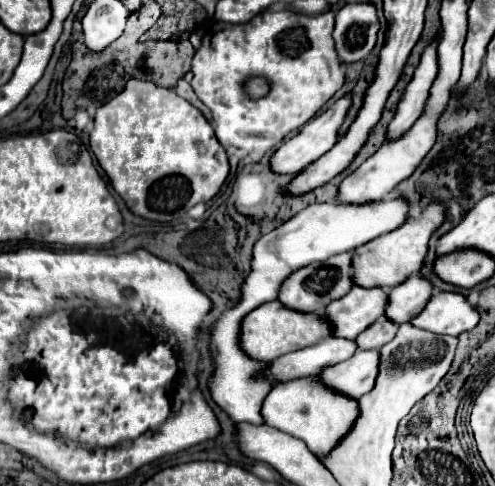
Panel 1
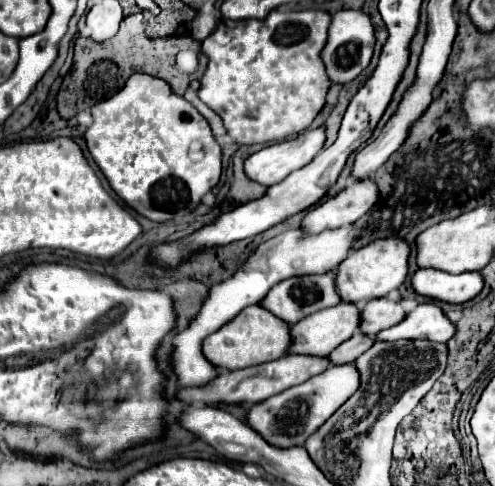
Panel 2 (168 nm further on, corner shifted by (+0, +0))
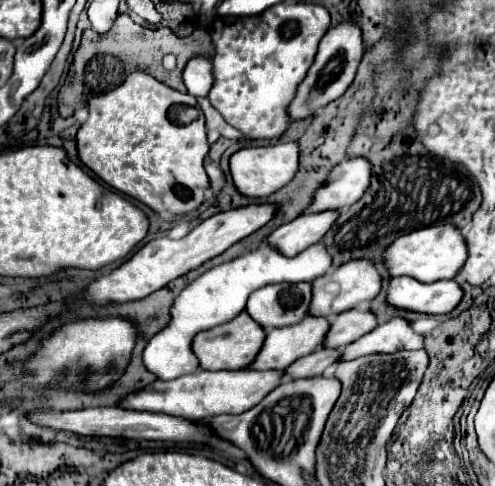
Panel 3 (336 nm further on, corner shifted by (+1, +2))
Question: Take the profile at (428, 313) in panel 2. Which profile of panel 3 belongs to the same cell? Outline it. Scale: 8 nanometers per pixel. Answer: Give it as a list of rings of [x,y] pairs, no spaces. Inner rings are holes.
[[[393,318],[363,338],[355,340],[353,344],[345,346],[341,350],[341,360],[355,360],[369,354],[393,354],[399,350],[421,350],[423,348],[423,336],[415,334],[407,320]]]

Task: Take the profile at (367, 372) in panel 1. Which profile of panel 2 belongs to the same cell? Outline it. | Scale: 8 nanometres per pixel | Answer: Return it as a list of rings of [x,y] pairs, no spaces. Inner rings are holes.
[[[334,364],[330,366],[330,370],[324,370],[324,374],[302,382],[302,386],[292,386],[290,390],[284,390],[282,394],[276,394],[266,402],[250,406],[246,424],[250,424],[270,444],[278,448],[300,446],[318,426],[322,426],[338,410],[338,406],[342,406],[342,402],[346,402],[358,390],[358,382],[360,378],[358,370],[354,370],[354,364]]]

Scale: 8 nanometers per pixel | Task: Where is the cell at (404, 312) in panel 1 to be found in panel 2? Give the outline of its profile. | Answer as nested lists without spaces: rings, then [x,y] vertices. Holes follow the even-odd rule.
[[[378,298],[378,300],[370,300],[362,306],[362,322],[360,328],[364,334],[374,336],[380,330],[386,330],[398,322],[402,322],[402,318],[406,318],[406,312],[402,308],[402,300],[400,298]]]

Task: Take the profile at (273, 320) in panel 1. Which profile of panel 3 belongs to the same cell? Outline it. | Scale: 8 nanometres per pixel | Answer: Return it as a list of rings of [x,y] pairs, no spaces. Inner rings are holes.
[[[241,312],[239,316],[235,316],[233,320],[225,324],[219,324],[205,332],[197,332],[197,336],[193,338],[191,350],[197,356],[199,366],[203,370],[215,370],[215,372],[217,370],[241,370],[253,362],[253,358],[263,346],[263,340],[265,340],[263,328],[255,324],[255,320],[251,320],[247,312]]]

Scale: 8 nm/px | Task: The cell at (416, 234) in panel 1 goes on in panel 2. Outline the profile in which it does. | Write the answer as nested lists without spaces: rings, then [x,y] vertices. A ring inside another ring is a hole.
[[[380,238],[358,250],[354,250],[340,266],[338,266],[338,294],[344,302],[364,304],[374,298],[382,298],[392,290],[398,290],[408,278],[408,260],[410,260],[410,244],[406,238]]]

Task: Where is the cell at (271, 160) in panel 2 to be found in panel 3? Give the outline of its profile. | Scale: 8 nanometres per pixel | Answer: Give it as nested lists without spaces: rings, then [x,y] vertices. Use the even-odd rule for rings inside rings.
[[[283,142],[265,148],[243,148],[235,152],[229,160],[233,184],[239,194],[249,198],[267,198],[273,192],[281,190],[289,180],[293,180],[299,164],[299,148],[297,142]]]

